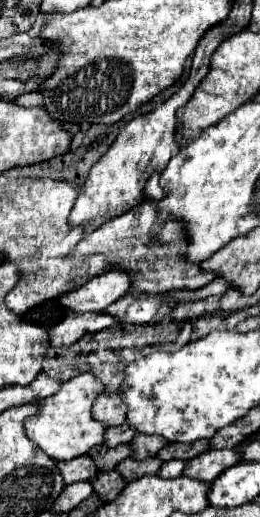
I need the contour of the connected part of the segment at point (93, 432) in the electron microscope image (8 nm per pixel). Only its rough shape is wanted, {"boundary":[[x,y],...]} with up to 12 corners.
{"boundary":[[92,373],[36,401],[28,439],[54,461],[102,445],[90,415],[102,385]]}

